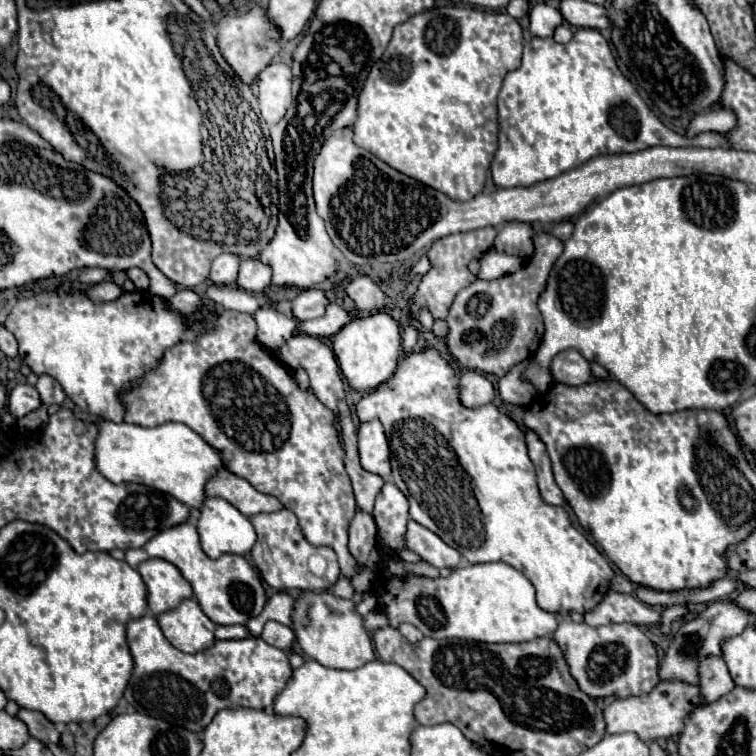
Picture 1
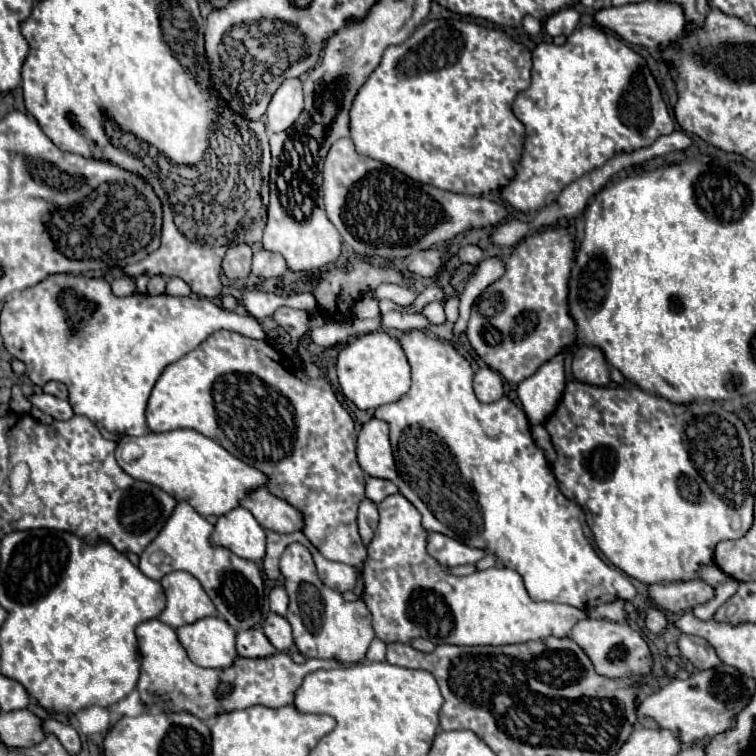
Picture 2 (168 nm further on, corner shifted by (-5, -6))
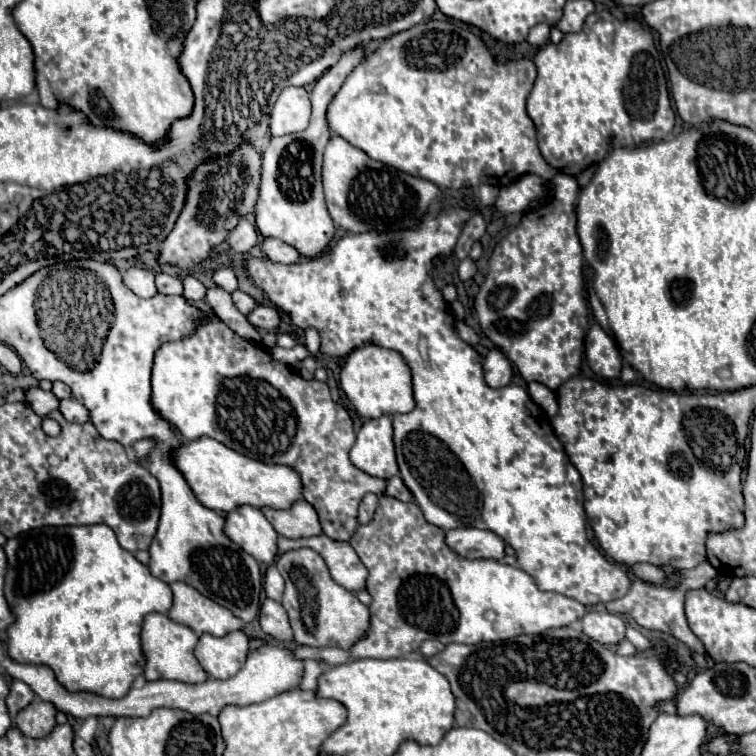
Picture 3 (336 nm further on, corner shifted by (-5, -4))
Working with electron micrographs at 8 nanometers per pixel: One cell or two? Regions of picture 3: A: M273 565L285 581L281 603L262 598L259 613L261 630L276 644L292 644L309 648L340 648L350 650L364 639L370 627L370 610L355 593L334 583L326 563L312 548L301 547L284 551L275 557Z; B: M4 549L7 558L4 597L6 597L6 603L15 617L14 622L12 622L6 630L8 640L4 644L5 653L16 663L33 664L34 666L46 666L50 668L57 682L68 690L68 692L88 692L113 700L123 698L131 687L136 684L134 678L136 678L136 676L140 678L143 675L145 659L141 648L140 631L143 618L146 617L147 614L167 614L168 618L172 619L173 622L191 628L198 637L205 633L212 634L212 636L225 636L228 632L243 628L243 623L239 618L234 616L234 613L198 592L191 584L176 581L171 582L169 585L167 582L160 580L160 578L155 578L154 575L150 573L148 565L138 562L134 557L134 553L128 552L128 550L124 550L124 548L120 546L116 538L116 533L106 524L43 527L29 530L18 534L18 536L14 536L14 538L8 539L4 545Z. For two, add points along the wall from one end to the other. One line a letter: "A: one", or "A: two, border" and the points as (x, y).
A: two, border (281, 603), (287, 614), (294, 643)
B: two, border (170, 585), (172, 602), (167, 613)

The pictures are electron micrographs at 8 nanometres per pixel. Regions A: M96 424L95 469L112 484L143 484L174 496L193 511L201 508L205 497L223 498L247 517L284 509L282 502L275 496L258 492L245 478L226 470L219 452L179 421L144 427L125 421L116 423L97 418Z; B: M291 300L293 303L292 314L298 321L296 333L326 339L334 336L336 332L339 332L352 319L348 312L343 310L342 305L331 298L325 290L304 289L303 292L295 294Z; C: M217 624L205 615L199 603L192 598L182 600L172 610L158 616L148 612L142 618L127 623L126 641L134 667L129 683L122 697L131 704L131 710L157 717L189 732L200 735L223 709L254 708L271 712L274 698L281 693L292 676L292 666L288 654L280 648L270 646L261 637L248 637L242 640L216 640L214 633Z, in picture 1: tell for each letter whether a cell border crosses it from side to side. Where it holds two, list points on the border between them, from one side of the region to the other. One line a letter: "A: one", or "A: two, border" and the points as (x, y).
A: two, border (222, 468), (204, 484), (203, 493), (205, 496)
B: two, border (333, 299), (326, 307), (325, 313), (322, 316), (298, 321)
C: two, border (155, 616), (162, 635), (182, 651), (192, 653), (201, 650), (211, 645), (215, 638)

